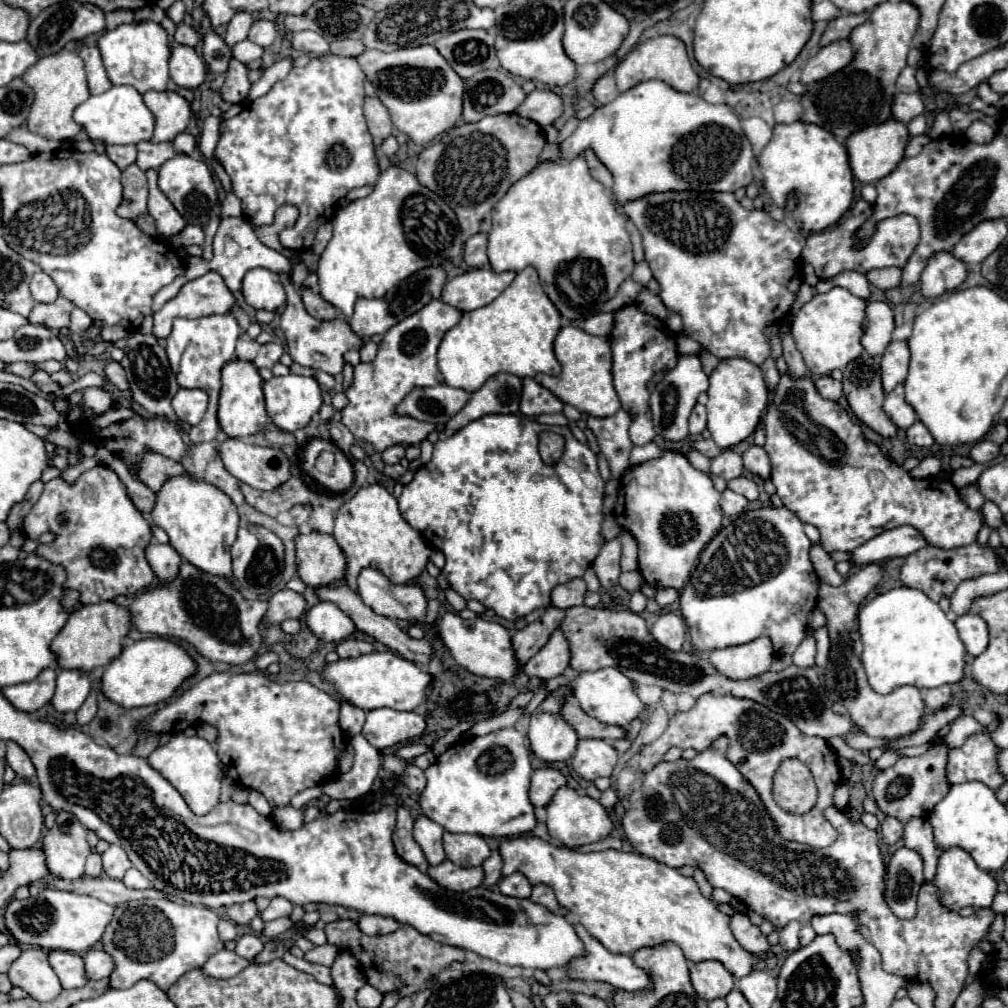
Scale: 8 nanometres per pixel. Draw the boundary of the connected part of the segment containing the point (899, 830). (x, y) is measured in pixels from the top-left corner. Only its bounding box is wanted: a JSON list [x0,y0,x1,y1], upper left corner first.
[881,817,903,845]

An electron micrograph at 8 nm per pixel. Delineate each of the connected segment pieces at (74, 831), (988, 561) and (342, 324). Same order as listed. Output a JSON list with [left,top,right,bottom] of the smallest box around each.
[[43,811,91,881],[901,543,999,601],[281,273,363,376]]

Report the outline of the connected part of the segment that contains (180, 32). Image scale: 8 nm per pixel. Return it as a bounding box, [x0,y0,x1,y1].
[175,23,199,47]

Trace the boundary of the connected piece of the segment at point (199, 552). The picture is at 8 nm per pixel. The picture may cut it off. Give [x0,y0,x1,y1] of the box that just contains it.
[151,473,239,587]

